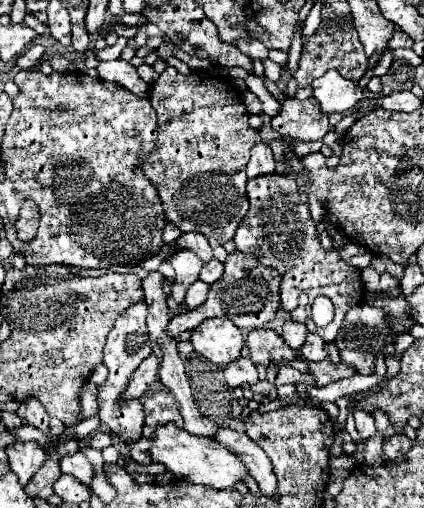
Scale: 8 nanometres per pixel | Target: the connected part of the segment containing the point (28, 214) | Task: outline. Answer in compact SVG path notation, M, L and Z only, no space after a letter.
M30 199L24 201L22 211L20 211L20 219L16 219L16 235L20 241L32 241L36 235L36 229L39 227L40 211L38 205Z

